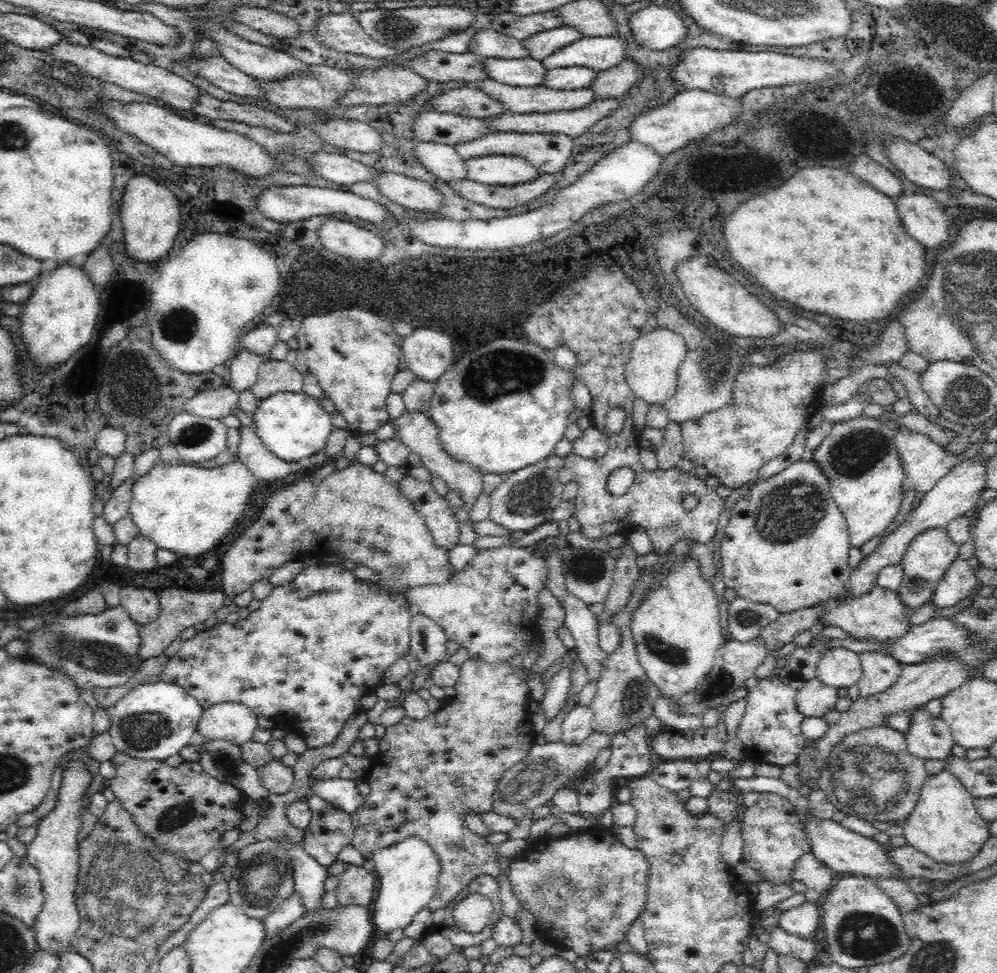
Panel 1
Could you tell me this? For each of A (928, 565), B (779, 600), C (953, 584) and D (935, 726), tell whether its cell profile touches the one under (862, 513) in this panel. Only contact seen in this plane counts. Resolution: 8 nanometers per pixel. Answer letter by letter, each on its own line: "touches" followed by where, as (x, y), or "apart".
A: apart
B: touches (834, 500)
C: apart
D: apart

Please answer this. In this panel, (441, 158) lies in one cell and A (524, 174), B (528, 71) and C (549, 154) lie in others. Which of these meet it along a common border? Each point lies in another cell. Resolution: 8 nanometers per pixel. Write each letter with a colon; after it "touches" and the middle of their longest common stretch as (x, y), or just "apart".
A: touches (465, 169)
B: apart
C: touches (456, 152)

